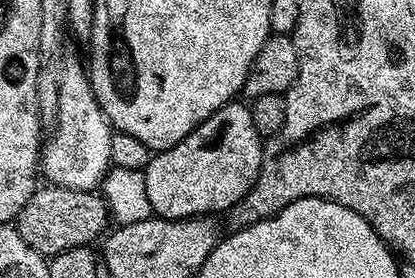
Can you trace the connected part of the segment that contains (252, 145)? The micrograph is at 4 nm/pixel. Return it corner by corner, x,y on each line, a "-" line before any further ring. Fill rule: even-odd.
235,99
204,119
180,143
151,156
145,169
151,214
169,221
225,214
256,183
262,166
263,138
252,123
249,104

